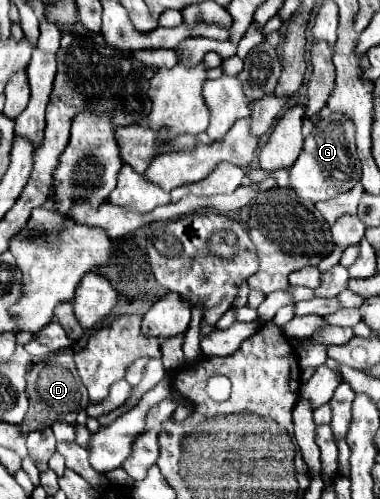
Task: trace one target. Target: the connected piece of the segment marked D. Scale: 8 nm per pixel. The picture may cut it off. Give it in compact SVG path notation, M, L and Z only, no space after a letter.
M35 363L33 369L27 373L27 397L29 397L29 409L21 423L21 431L27 435L35 429L51 427L55 421L67 421L75 423L77 413L85 411L89 405L89 399L85 395L85 387L77 373L73 373L65 365L53 365L53 363Z

